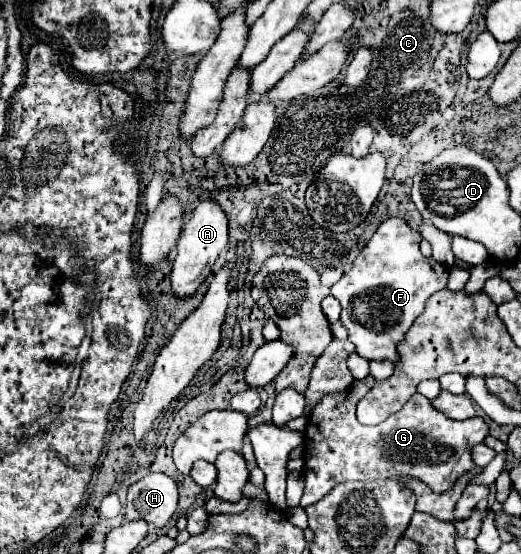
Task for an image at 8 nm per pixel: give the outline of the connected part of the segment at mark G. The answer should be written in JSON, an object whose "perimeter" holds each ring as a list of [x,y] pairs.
{"perimeter":[[[372,383],[350,385],[346,391],[326,395],[310,413],[308,425],[306,425],[306,437],[304,437],[306,451],[304,451],[304,467],[302,467],[302,475],[306,479],[306,489],[304,489],[300,507],[308,507],[308,505],[320,501],[338,483],[344,483],[350,479],[358,479],[358,481],[396,479],[398,481],[400,477],[410,475],[410,477],[424,481],[436,493],[444,493],[446,489],[454,487],[454,481],[458,481],[458,477],[464,477],[470,469],[474,469],[470,447],[482,443],[484,437],[488,435],[488,425],[482,417],[450,421],[448,417],[444,417],[442,413],[432,409],[432,405],[426,397],[422,397],[420,393],[414,393],[410,397],[410,401],[398,413],[390,415],[384,423],[380,423],[376,427],[362,427],[358,423],[354,411],[356,411],[356,403],[368,393],[368,387],[372,387]]]}

